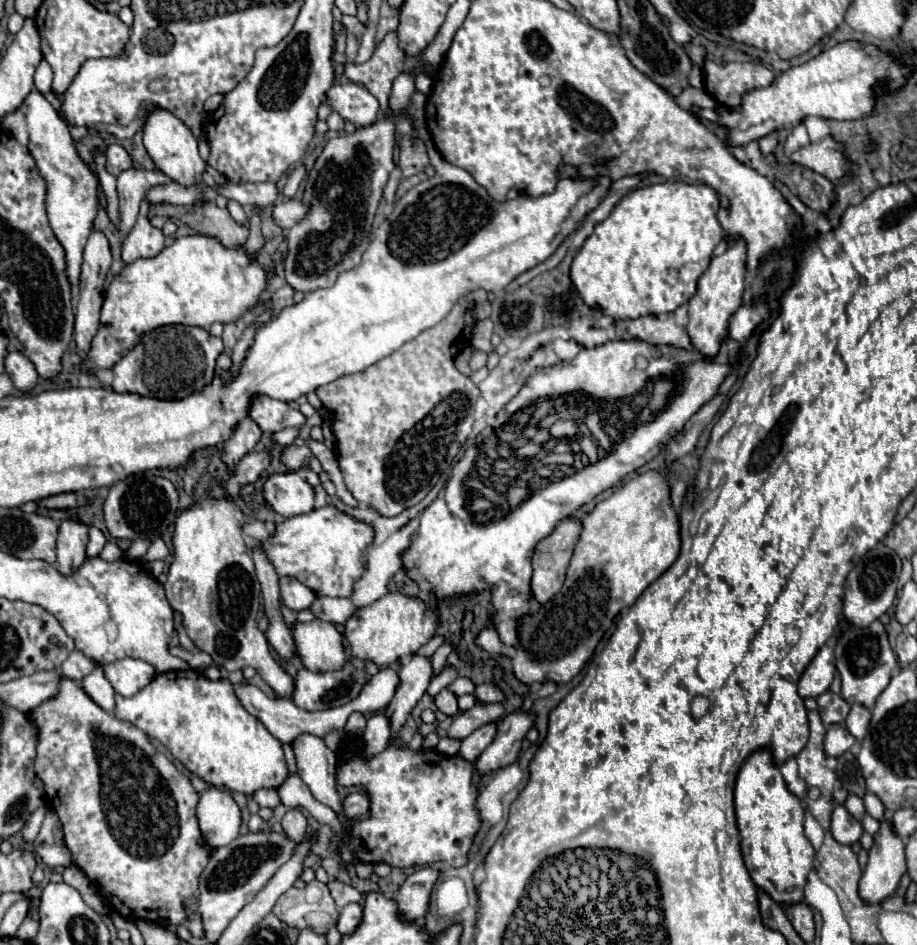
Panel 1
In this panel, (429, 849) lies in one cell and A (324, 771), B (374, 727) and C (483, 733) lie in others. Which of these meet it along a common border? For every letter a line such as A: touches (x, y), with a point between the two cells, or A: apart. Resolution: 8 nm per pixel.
A: touches (335, 770)
B: touches (372, 754)
C: touches (464, 758)

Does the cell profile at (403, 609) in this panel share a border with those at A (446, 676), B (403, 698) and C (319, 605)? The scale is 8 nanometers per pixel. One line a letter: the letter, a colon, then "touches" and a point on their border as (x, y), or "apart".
A: apart
B: touches (408, 658)
C: touches (350, 616)

